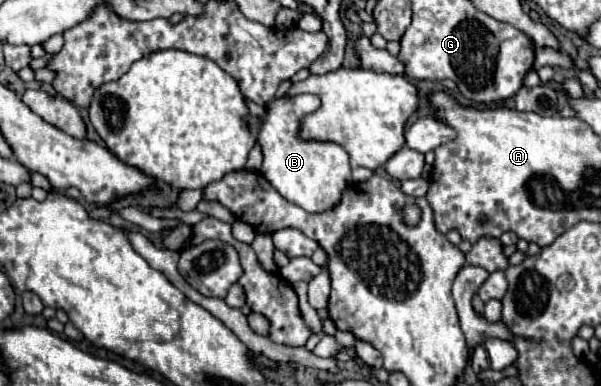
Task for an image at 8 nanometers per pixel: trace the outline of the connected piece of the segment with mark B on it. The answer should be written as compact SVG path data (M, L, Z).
M296 95L280 97L268 103L268 113L262 117L260 125L260 147L264 153L264 163L260 175L290 203L302 207L308 213L324 213L340 201L340 195L348 183L352 183L348 153L336 143L302 141L298 137L298 127L304 115L314 113L320 107L316 95Z

